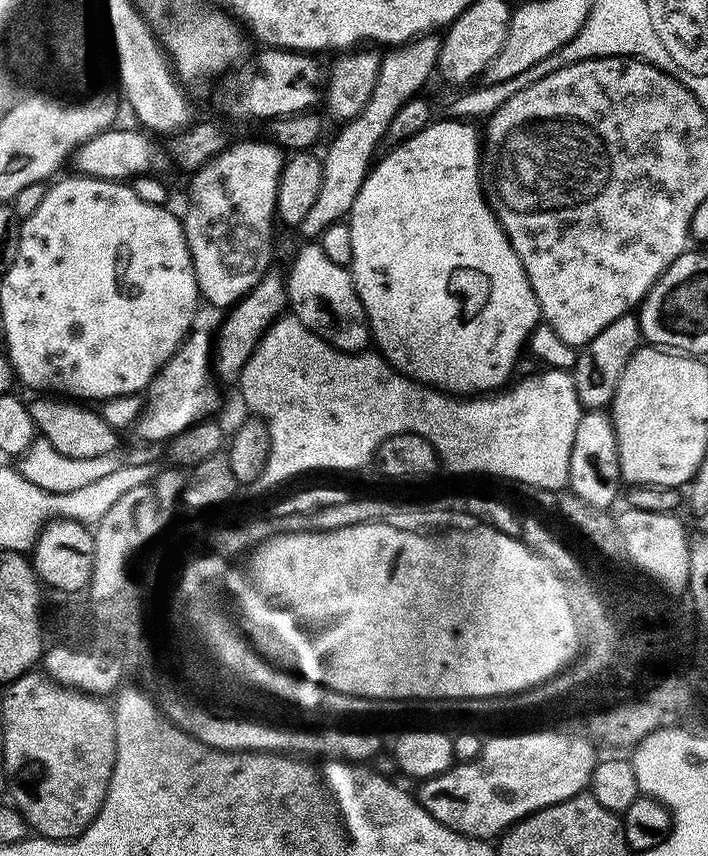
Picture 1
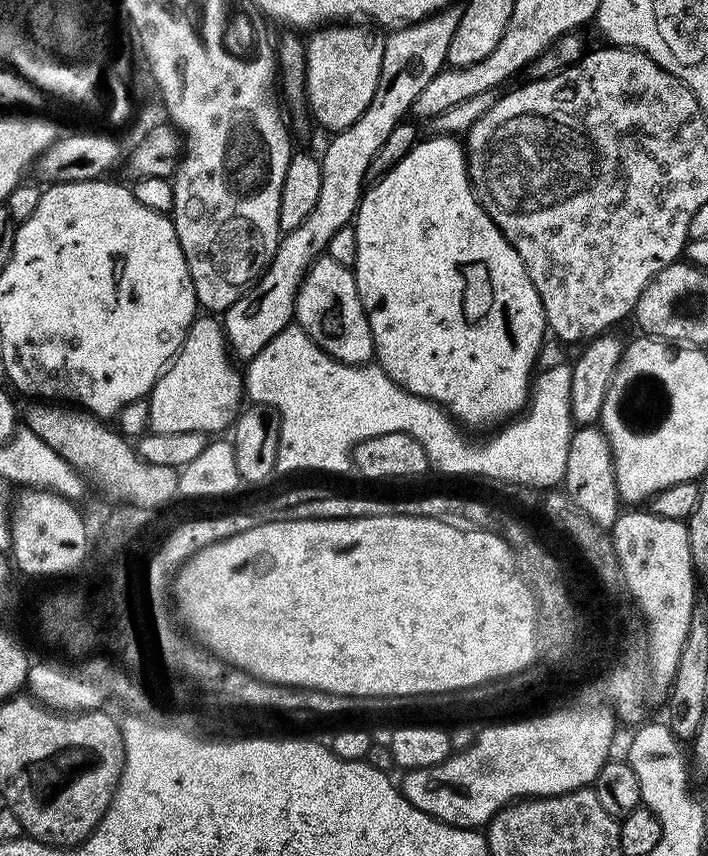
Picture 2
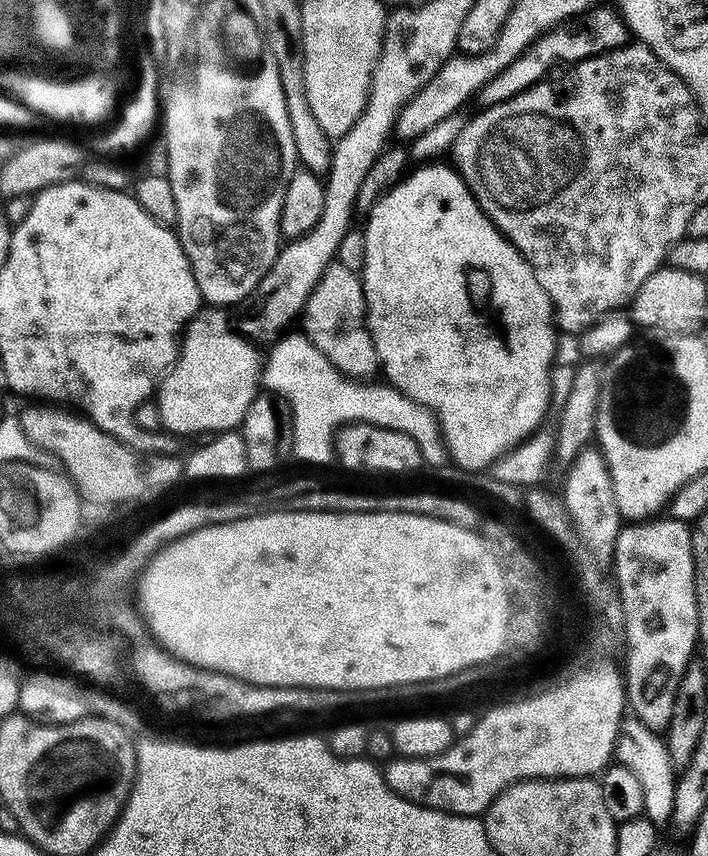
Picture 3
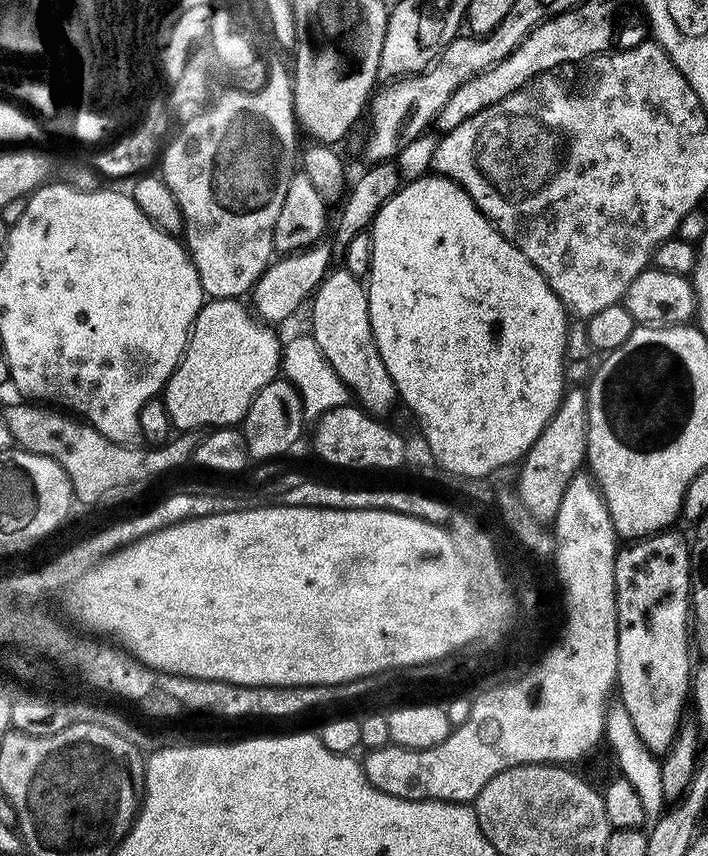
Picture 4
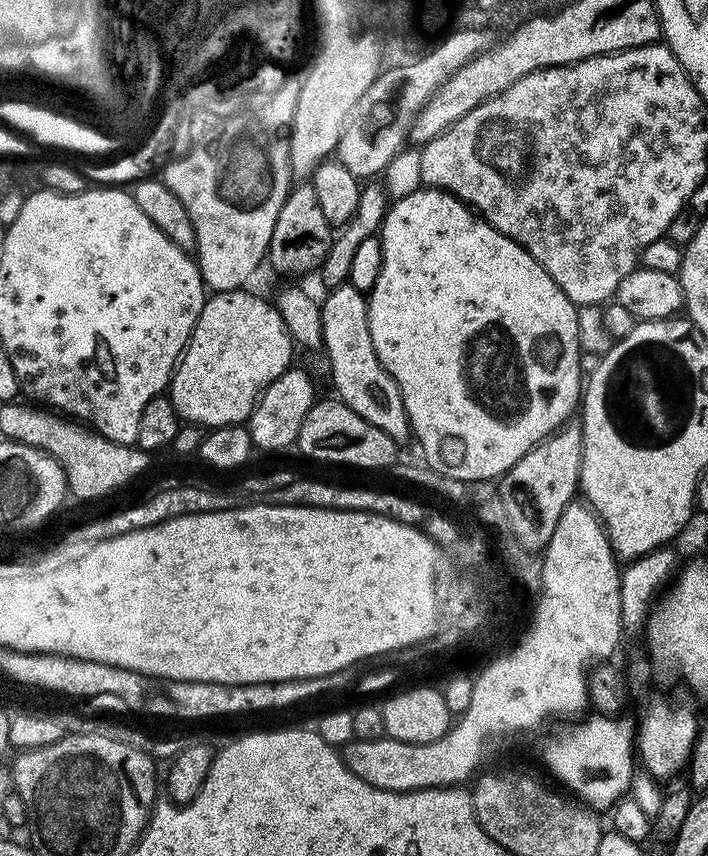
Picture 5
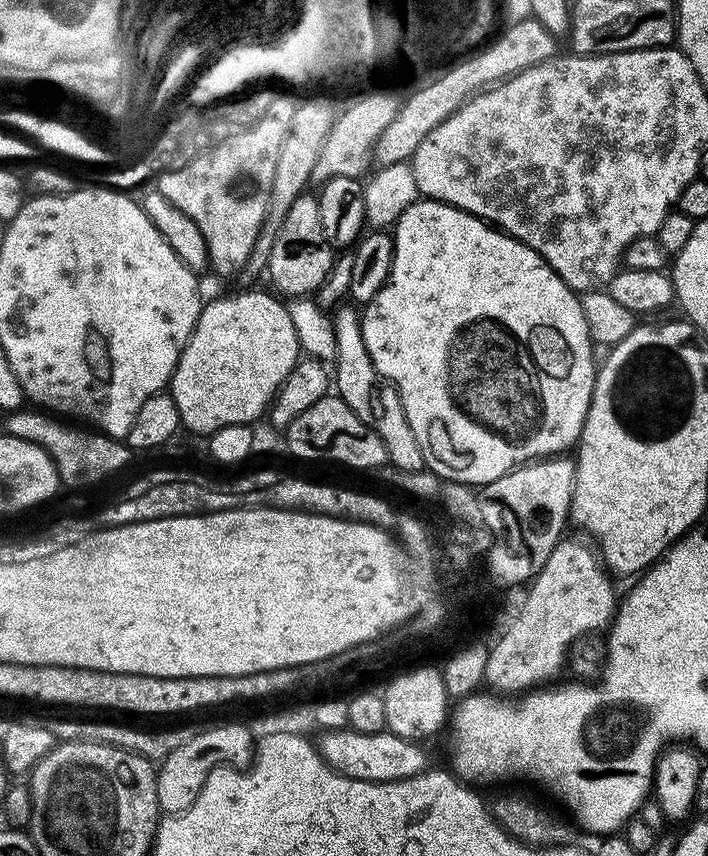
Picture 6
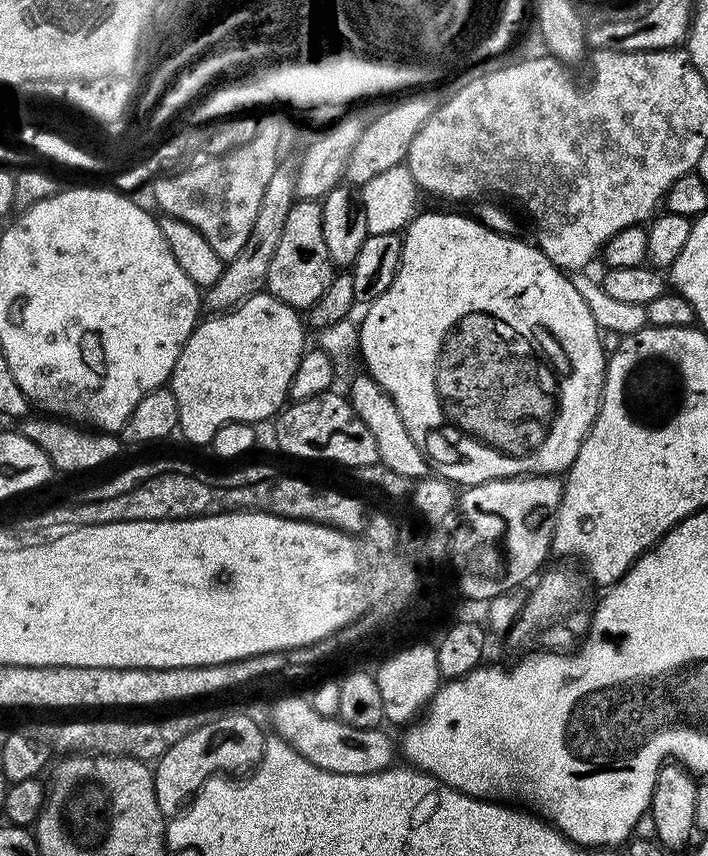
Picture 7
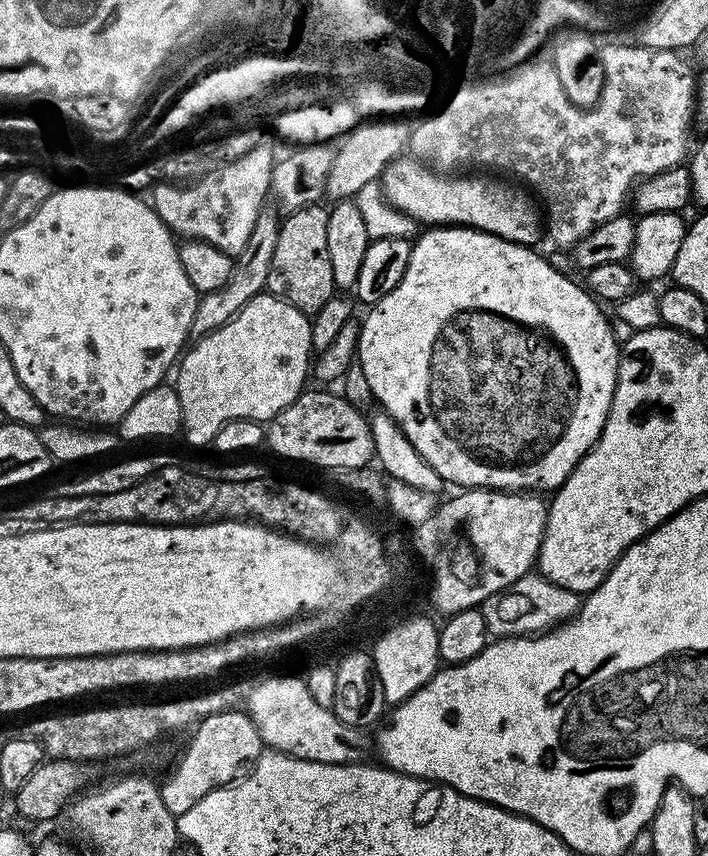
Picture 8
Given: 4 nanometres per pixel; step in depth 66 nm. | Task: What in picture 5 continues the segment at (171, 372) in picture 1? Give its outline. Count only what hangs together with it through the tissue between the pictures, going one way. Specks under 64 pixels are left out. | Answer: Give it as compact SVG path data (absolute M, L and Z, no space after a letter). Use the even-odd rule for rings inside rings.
M248 291L218 292L205 299L192 337L170 381L172 404L181 421L198 424L208 430L226 428L230 424L243 425L256 405L256 397L293 363L294 341L275 303L268 301L267 304L262 297Z

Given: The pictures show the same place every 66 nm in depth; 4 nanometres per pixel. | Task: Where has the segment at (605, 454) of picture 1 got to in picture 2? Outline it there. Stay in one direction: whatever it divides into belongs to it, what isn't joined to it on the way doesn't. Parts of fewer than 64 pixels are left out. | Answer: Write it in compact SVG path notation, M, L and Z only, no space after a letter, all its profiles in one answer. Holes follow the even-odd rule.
M580 426L572 433L568 465L562 481L569 496L601 528L611 529L622 511L622 501L616 489L616 467L610 442L596 426Z

